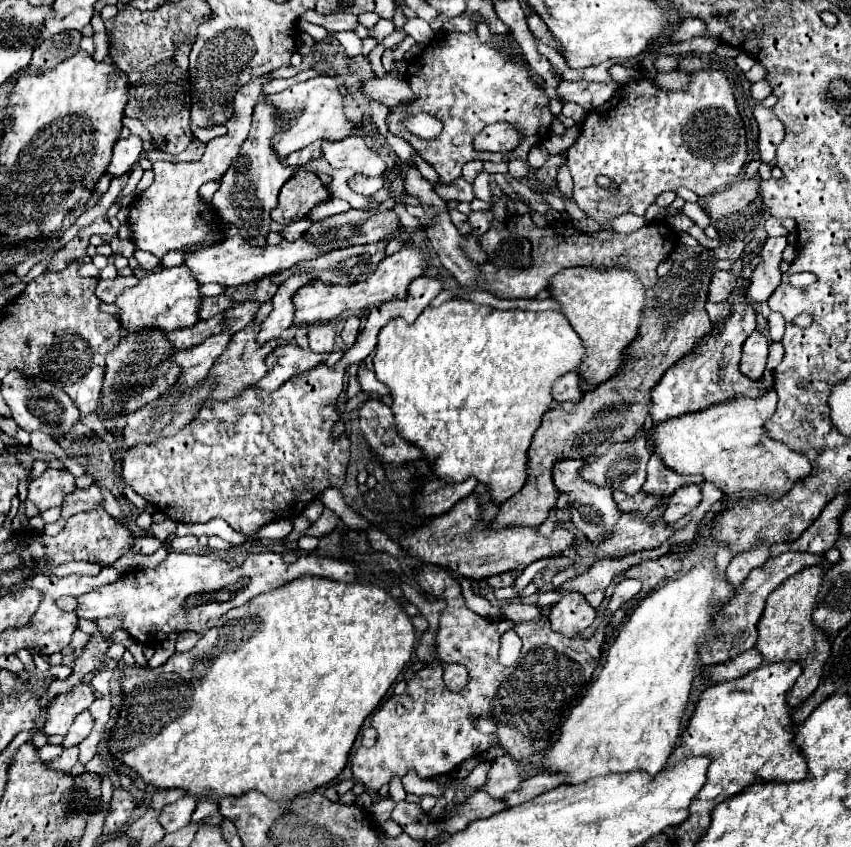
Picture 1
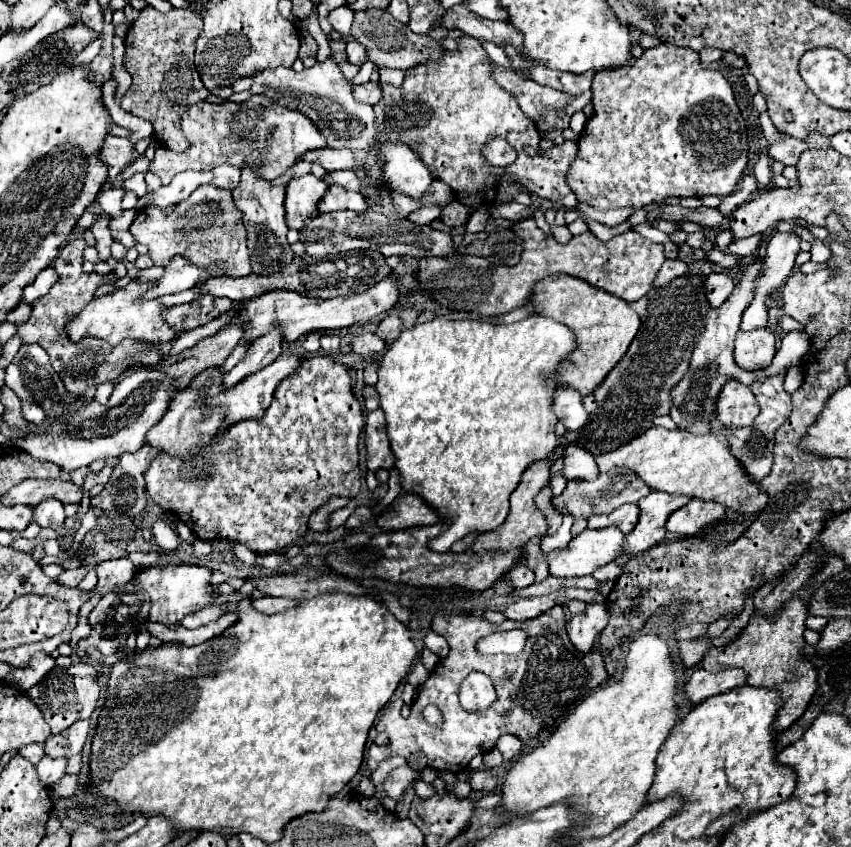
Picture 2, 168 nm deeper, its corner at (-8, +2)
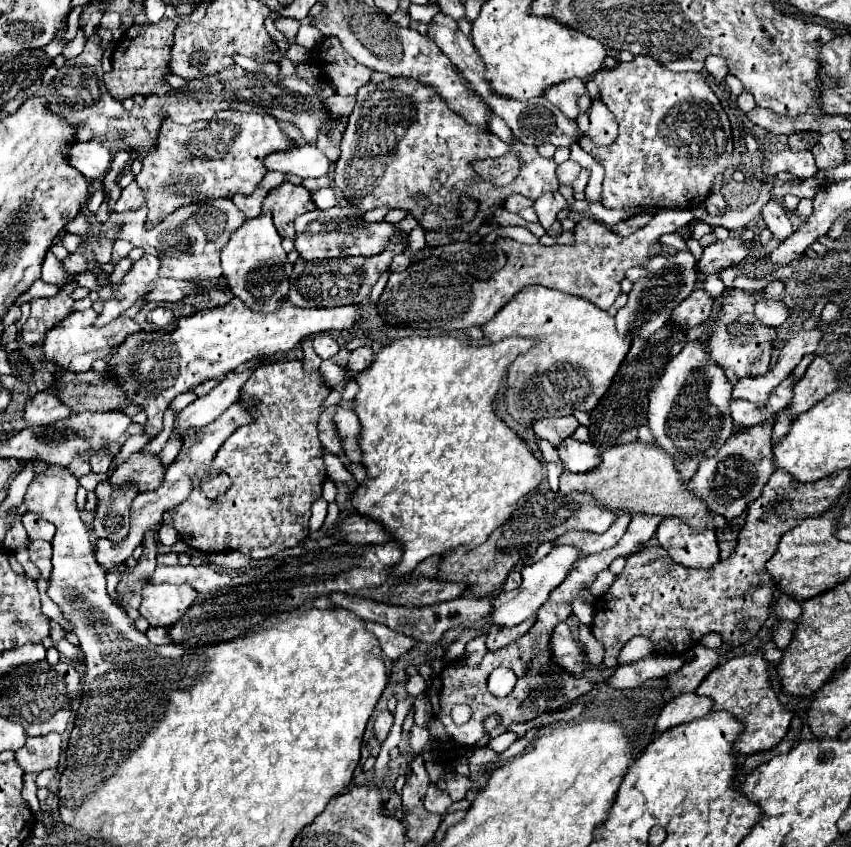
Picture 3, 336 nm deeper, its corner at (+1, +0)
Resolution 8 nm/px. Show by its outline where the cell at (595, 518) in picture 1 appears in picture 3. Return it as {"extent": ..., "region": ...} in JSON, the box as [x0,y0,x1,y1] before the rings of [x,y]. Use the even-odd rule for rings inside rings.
{"extent":[559,437,601,473],"region":[[[571,437],[559,443],[559,457],[567,469],[574,473],[585,473],[597,467],[601,462],[601,449],[591,443],[581,443]]]}

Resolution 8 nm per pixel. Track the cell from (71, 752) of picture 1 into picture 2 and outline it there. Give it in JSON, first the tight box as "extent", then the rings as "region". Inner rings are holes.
{"extent":[36,757,68,787],"region":[[[42,757],[40,763],[36,765],[38,769],[38,775],[40,775],[40,781],[44,787],[50,787],[52,783],[60,781],[64,775],[66,775],[66,761],[68,759],[48,759],[48,757]]]}

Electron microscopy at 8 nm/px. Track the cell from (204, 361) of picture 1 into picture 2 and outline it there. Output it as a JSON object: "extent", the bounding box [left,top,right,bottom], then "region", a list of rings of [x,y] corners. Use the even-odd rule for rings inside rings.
{"extent":[14,367,170,471],"region":[[[132,367],[120,377],[118,387],[114,389],[106,405],[96,401],[84,403],[72,413],[66,413],[64,417],[48,425],[36,427],[34,431],[26,433],[26,437],[18,439],[14,445],[20,451],[28,453],[32,459],[56,463],[60,469],[66,471],[88,467],[96,459],[134,453],[144,445],[146,433],[164,417],[170,401],[166,393],[168,387],[170,377],[166,377],[162,371]]]}

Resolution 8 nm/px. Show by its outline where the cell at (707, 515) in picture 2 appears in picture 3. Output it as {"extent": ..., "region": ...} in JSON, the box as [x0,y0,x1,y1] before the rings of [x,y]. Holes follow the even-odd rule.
{"extent":[655,519,719,567],"region":[[[663,519],[655,533],[659,545],[669,551],[671,559],[687,567],[711,567],[719,561],[719,547],[715,531],[693,531],[685,527],[683,519]]]}

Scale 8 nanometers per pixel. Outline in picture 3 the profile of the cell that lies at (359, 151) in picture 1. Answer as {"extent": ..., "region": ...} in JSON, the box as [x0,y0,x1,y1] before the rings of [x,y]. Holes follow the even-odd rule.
{"extent":[265,145,331,177],"region":[[[303,145],[291,151],[279,151],[265,159],[265,167],[269,171],[281,171],[281,173],[293,173],[299,177],[321,177],[329,173],[331,161],[323,151],[311,145]]]}

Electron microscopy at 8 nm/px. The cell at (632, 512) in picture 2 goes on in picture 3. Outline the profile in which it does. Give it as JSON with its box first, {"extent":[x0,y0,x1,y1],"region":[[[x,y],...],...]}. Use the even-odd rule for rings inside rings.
{"extent":[555,515,631,555],"region":[[[619,515],[619,519],[601,535],[597,533],[585,533],[585,531],[569,531],[569,535],[561,535],[555,539],[555,545],[573,545],[577,543],[577,547],[583,549],[585,555],[591,555],[591,553],[599,553],[603,549],[609,549],[613,545],[619,543],[619,539],[625,535],[625,529],[631,521],[631,515]]]}

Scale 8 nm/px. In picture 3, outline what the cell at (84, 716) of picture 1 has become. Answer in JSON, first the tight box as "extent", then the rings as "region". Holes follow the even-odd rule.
{"extent":[15,733,63,773],"region":[[[49,733],[43,737],[29,737],[25,747],[15,751],[15,759],[25,773],[39,773],[57,767],[61,755],[63,737]]]}

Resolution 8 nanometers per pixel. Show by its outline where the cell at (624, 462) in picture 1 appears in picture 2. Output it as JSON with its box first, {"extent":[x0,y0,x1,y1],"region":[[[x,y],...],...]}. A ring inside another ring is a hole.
{"extent":[552,469,650,519],"region":[[[614,469],[614,473],[598,475],[594,481],[570,481],[566,491],[562,491],[562,495],[552,497],[552,507],[558,513],[570,513],[576,519],[588,519],[592,515],[612,513],[614,509],[618,509],[624,503],[638,503],[648,493],[650,493],[650,489],[646,489],[646,483],[638,477],[634,477],[634,473],[630,473],[630,469]]]}

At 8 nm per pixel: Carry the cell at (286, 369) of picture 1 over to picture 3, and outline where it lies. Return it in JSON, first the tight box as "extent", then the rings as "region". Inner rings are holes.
{"extent":[97,399,253,569],"region":[[[237,399],[235,403],[231,403],[231,407],[227,407],[213,423],[205,425],[205,427],[191,427],[193,429],[193,435],[191,435],[191,429],[187,431],[185,435],[185,447],[181,447],[179,451],[179,457],[167,467],[167,473],[165,473],[165,479],[161,483],[159,489],[155,491],[143,491],[139,493],[135,499],[133,499],[133,507],[131,507],[131,529],[129,529],[129,535],[121,541],[121,543],[113,543],[109,539],[99,539],[97,541],[97,563],[103,565],[105,569],[113,567],[113,565],[121,565],[127,561],[127,557],[131,557],[133,549],[137,545],[141,545],[145,533],[153,527],[157,527],[163,519],[161,515],[169,509],[173,509],[175,505],[183,503],[185,497],[193,491],[193,479],[191,475],[199,469],[209,469],[211,467],[211,461],[215,457],[215,453],[219,451],[219,447],[225,443],[225,439],[235,433],[239,427],[243,425],[249,425],[253,423],[253,415],[249,411],[249,405],[243,401],[243,399]]]}

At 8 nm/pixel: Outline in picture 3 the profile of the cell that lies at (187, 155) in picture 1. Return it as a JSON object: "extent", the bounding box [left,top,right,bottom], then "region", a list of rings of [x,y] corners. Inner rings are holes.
{"extent":[135,109,297,227],"region":[[[227,109],[219,111],[209,121],[195,121],[191,125],[165,121],[159,129],[157,149],[143,159],[143,169],[135,177],[147,199],[147,227],[155,227],[185,203],[195,203],[207,197],[253,193],[267,173],[263,165],[265,157],[295,147],[297,143],[281,131],[277,119],[271,115]]]}

